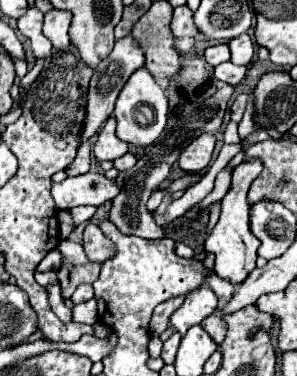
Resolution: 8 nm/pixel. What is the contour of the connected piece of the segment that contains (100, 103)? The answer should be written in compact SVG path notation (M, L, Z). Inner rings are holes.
M125 36L121 40L115 42L115 48L113 52L97 66L97 70L93 72L91 76L91 84L89 84L89 94L87 94L87 108L85 108L85 122L83 122L83 128L81 128L81 134L79 134L79 142L87 142L91 136L95 136L101 126L105 124L105 120L113 114L113 108L115 108L115 100L121 92L121 88L125 86L127 78L145 64L145 56L143 56L143 50L133 42L131 36Z

